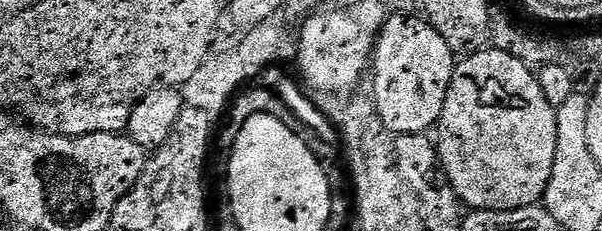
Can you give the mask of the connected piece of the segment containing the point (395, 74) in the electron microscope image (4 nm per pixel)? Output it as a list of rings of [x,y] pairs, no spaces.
[[[387,16],[386,23],[382,27],[382,32],[378,35],[378,43],[374,47],[374,56],[372,58],[372,77],[374,73],[374,105],[378,108],[378,117],[382,120],[383,127],[391,129],[391,134],[394,135],[408,133],[425,134],[427,131],[433,130],[435,126],[437,126],[438,120],[442,118],[444,103],[446,102],[446,96],[450,90],[452,75],[454,74],[454,66],[456,64],[456,56],[454,57],[454,53],[456,53],[455,46],[446,42],[441,34],[433,28],[429,20],[423,19],[421,16],[418,17]]]

